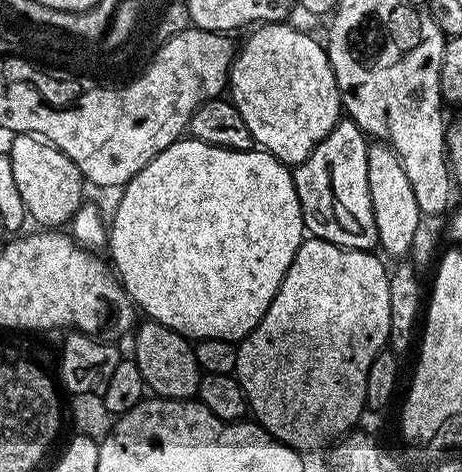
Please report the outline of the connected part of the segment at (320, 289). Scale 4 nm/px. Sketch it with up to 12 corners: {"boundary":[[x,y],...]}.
{"boundary":[[309,236],[237,377],[271,437],[312,451],[366,408],[389,270]]}

